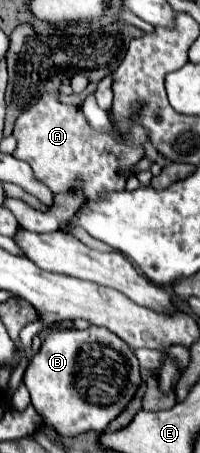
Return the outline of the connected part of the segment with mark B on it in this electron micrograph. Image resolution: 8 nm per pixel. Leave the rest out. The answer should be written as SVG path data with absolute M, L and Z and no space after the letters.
M89 327L85 331L79 329L57 329L47 335L41 349L31 357L23 383L31 393L31 405L41 415L41 419L53 427L63 437L75 437L87 431L105 431L111 419L115 419L123 407L131 401L137 387L141 385L139 375L139 361L133 355L131 347L117 339L109 329L105 327Z

